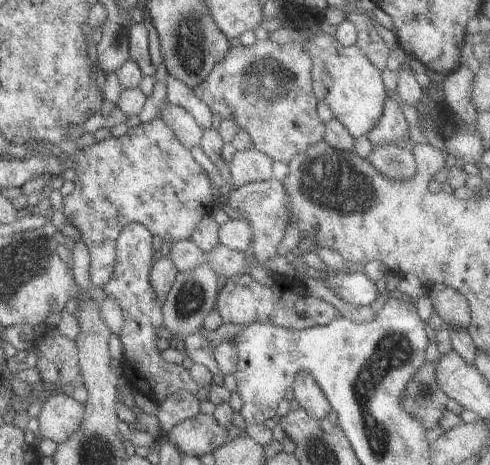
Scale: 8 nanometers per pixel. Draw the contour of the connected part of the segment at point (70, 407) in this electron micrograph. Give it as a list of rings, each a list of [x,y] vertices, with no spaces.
[[[64,392],[50,395],[43,402],[39,421],[40,434],[55,443],[63,442],[83,420],[83,405]]]

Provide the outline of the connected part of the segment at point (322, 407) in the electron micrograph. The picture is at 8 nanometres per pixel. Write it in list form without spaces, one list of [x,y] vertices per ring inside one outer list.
[[[300,374],[292,384],[294,399],[312,419],[322,419],[331,412],[330,404],[319,390],[311,375]]]

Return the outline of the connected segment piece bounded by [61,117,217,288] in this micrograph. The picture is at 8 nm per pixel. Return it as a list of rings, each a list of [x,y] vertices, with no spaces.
[[[160,117],[129,128],[126,134],[118,138],[106,138],[85,149],[78,149],[72,157],[73,160],[68,165],[76,171],[73,181],[76,189],[64,198],[61,211],[66,219],[72,220],[72,225],[80,234],[80,241],[84,242],[90,251],[90,282],[97,288],[101,288],[114,273],[115,242],[128,224],[139,223],[153,236],[160,237],[164,242],[174,243],[190,238],[196,226],[205,215],[209,215],[217,203],[213,192],[214,184],[208,174],[195,162],[190,150],[176,139]]]

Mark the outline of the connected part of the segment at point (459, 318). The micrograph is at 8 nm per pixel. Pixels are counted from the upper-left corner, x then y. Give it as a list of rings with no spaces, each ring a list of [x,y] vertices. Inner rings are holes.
[[[437,283],[428,289],[428,296],[432,299],[434,312],[439,315],[446,328],[469,326],[471,311],[467,299],[459,291]]]

